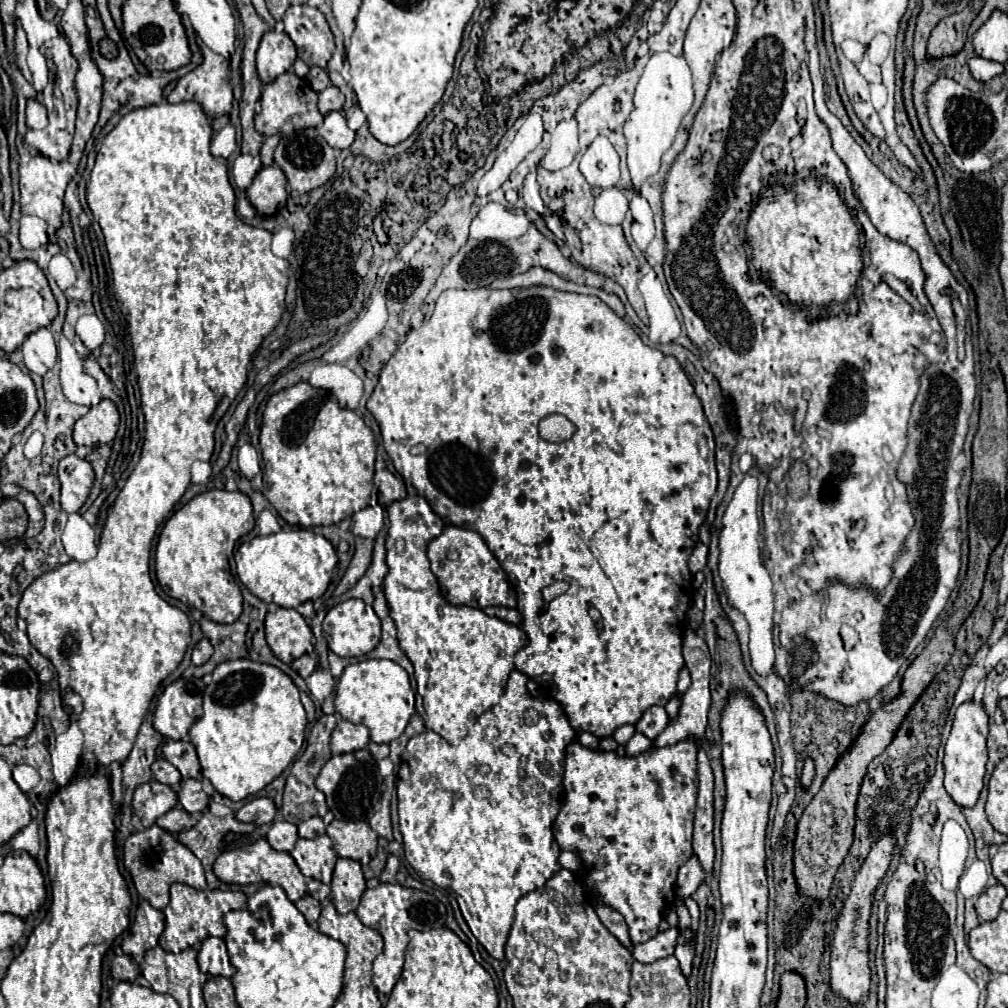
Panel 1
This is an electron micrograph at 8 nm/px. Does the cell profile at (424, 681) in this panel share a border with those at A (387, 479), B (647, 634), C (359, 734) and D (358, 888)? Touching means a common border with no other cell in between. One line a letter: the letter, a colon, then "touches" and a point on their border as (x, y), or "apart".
A: touches (395, 501)
B: touches (522, 648)
C: apart
D: apart

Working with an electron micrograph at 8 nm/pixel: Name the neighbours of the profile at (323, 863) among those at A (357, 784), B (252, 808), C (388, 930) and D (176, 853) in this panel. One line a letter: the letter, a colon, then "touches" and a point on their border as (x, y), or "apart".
A: apart
B: apart
C: apart
D: apart

